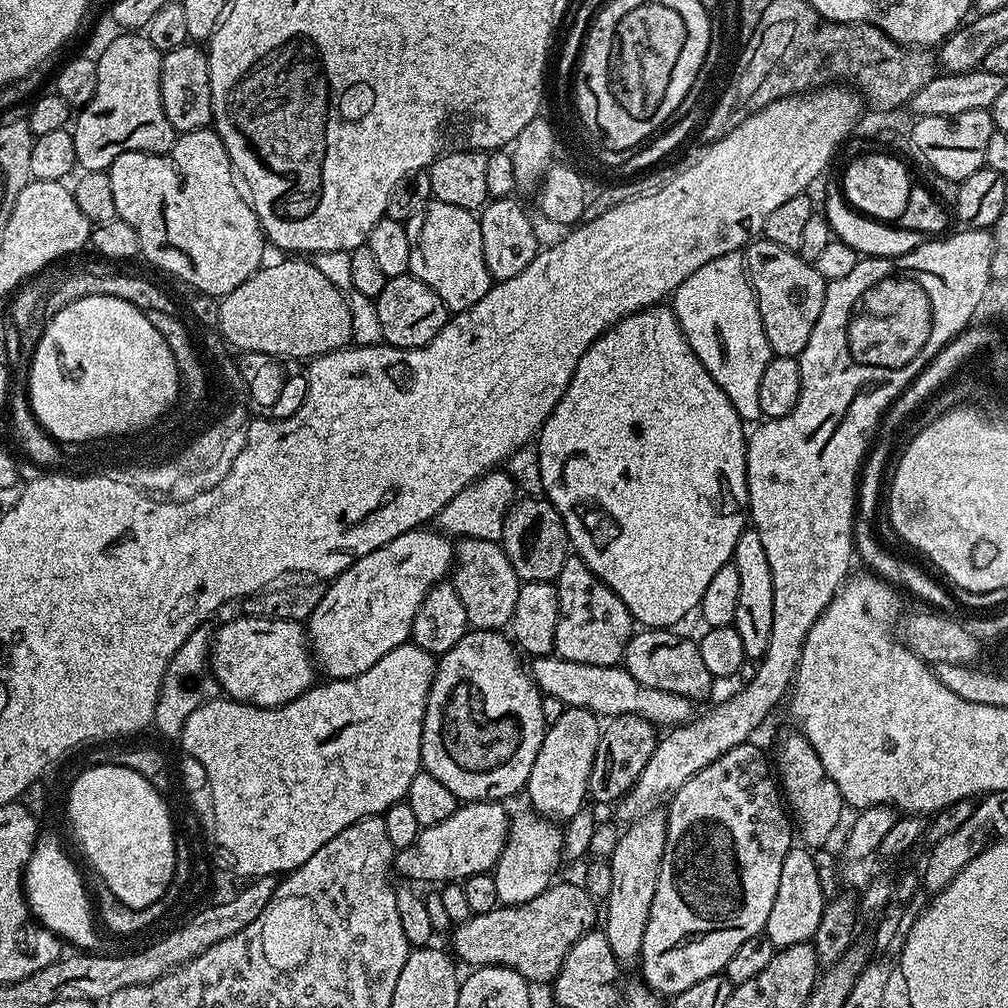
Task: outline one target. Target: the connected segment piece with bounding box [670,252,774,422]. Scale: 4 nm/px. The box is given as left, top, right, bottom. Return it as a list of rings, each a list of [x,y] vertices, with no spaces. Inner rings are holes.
[[[740,252],[722,254],[722,258],[714,258],[706,262],[706,266],[698,266],[690,278],[682,282],[670,297],[670,307],[678,318],[680,328],[684,332],[686,342],[690,342],[690,350],[706,366],[710,378],[722,386],[722,394],[730,398],[730,406],[738,410],[741,420],[756,422],[761,419],[758,406],[758,382],[762,382],[762,373],[772,361],[774,355],[770,342],[766,338],[766,330],[762,330],[762,318],[758,314],[758,302],[748,281],[748,265],[744,263]]]

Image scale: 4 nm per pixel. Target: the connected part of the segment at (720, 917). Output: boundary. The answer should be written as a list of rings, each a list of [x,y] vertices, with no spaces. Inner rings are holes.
[[[749,742],[742,746],[734,746],[734,750],[726,750],[722,758],[710,762],[694,778],[690,778],[684,785],[671,793],[670,803],[667,805],[668,825],[666,826],[666,850],[662,854],[662,866],[658,874],[658,890],[654,890],[654,902],[650,906],[650,918],[646,922],[646,938],[642,938],[642,950],[638,968],[644,971],[643,983],[653,992],[664,998],[671,998],[682,994],[682,990],[690,990],[694,982],[702,982],[702,978],[710,978],[723,973],[724,967],[734,958],[734,950],[746,942],[746,938],[754,938],[763,933],[766,918],[770,918],[770,906],[774,906],[774,894],[778,894],[778,878],[782,874],[782,862],[788,851],[794,847],[794,824],[786,811],[785,801],[782,799],[782,789],[774,775],[773,765],[764,757],[760,748]]]

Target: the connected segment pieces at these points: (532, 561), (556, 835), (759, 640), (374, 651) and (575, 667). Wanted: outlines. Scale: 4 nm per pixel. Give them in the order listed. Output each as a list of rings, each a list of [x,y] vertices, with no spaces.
[[[520,498],[512,503],[505,516],[499,543],[506,558],[510,558],[510,566],[514,566],[514,574],[522,582],[554,582],[570,554],[566,526],[556,507],[546,498]]]
[[[532,810],[521,816],[513,815],[508,826],[508,841],[498,858],[494,869],[494,886],[498,886],[500,904],[521,904],[530,902],[530,898],[538,898],[557,879],[556,871],[564,860],[564,833],[559,823],[545,819]]]
[[[745,527],[734,546],[730,562],[738,570],[738,610],[734,626],[742,637],[745,657],[762,658],[766,654],[766,646],[770,646],[770,630],[774,626],[774,578],[756,528]]]
[[[427,527],[413,528],[412,531],[386,542],[378,550],[358,558],[345,572],[331,581],[328,589],[324,588],[314,611],[306,621],[308,643],[315,667],[325,672],[328,680],[345,680],[354,678],[378,658],[386,658],[390,650],[409,643],[414,618],[418,614],[418,606],[435,584],[441,583],[444,576],[454,568],[454,544],[451,539],[439,530],[427,532]]]
[[[555,654],[537,656],[531,661],[530,675],[543,695],[554,695],[567,707],[580,707],[599,718],[638,715],[655,726],[686,724],[693,719],[693,701],[666,690],[642,686],[634,674],[622,666],[590,666],[586,662],[570,662]]]

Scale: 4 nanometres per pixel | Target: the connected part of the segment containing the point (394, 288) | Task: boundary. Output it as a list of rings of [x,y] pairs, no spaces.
[[[390,276],[386,286],[382,286],[382,294],[375,298],[378,310],[379,325],[383,343],[391,344],[394,348],[421,348],[426,346],[450,319],[447,306],[422,282],[417,276]]]

